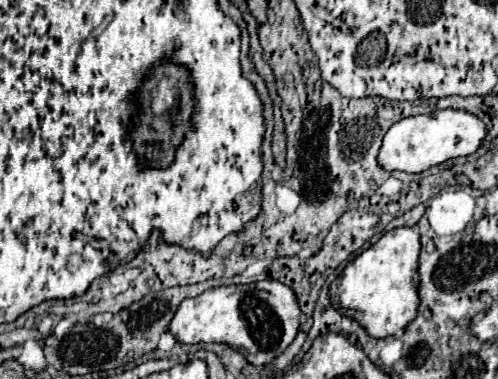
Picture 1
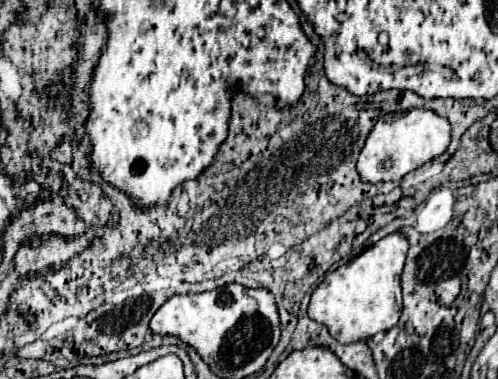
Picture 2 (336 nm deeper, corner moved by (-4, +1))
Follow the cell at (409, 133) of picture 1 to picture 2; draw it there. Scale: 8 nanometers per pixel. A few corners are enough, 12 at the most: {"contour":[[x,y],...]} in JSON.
{"contour":[[428,109],[376,121],[364,183],[400,181],[442,155],[450,123]]}

